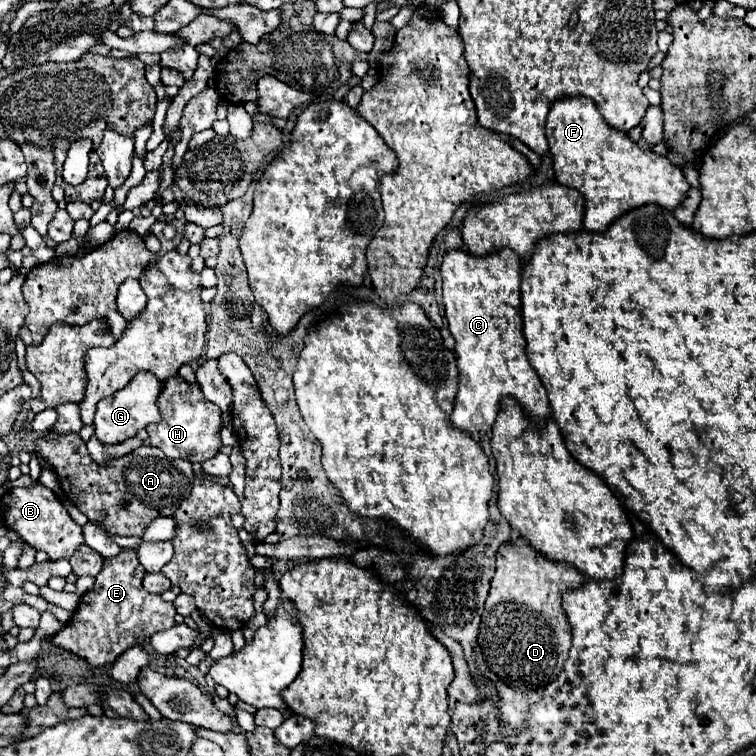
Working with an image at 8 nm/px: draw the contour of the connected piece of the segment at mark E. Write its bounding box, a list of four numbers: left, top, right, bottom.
[52,550,176,668]

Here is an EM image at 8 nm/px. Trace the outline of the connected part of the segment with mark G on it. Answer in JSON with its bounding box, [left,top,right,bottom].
[94,372,162,444]

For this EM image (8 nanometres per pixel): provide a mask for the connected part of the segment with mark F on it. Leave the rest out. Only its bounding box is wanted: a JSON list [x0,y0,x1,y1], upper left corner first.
[546,96,690,232]

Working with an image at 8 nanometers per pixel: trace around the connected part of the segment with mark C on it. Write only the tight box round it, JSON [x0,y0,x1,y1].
[440,248,550,434]

